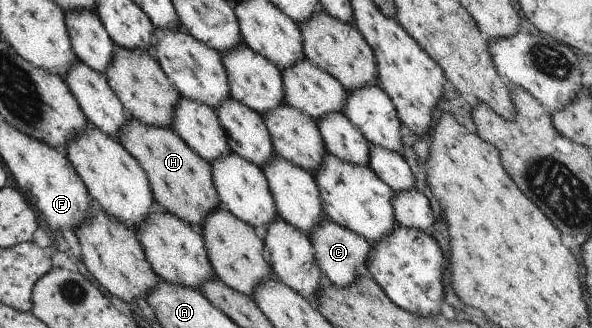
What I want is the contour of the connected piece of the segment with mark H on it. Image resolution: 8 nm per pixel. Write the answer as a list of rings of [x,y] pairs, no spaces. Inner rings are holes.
[[[127,116],[118,128],[118,142],[139,163],[147,177],[153,202],[198,230],[204,216],[220,208],[213,186],[210,164],[190,149],[171,127],[143,124]]]

